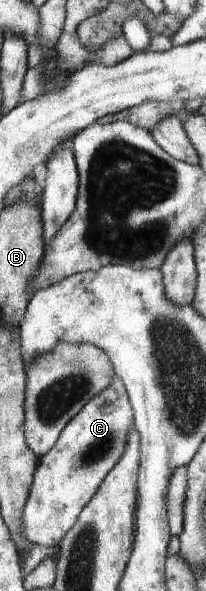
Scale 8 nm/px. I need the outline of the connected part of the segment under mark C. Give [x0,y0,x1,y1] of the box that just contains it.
[22,376,133,548]

